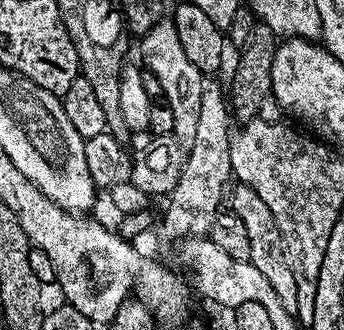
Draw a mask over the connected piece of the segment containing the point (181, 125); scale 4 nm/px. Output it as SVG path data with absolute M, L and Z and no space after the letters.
M171 19L160 20L146 35L139 37L138 44L141 56L139 59L147 75L151 79L153 76L160 83L163 103L173 115L171 135L181 142L190 142L198 134L198 114L202 114L202 94L206 87L205 73L200 72L198 66L190 62L190 58L186 58L186 50L182 50L182 41L179 40L178 30Z

